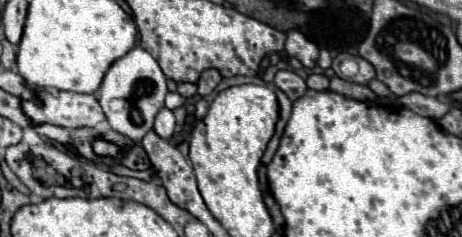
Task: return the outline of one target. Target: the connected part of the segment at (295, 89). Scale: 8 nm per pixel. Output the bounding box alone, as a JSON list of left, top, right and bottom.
[275,71,307,101]

